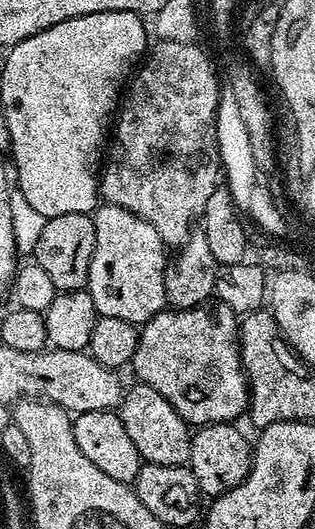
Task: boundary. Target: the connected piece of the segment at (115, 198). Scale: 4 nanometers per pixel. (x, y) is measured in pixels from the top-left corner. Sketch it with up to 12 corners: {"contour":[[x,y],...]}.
{"contour":[[196,42],[132,76],[104,202],[177,249],[223,171],[222,84]]}

